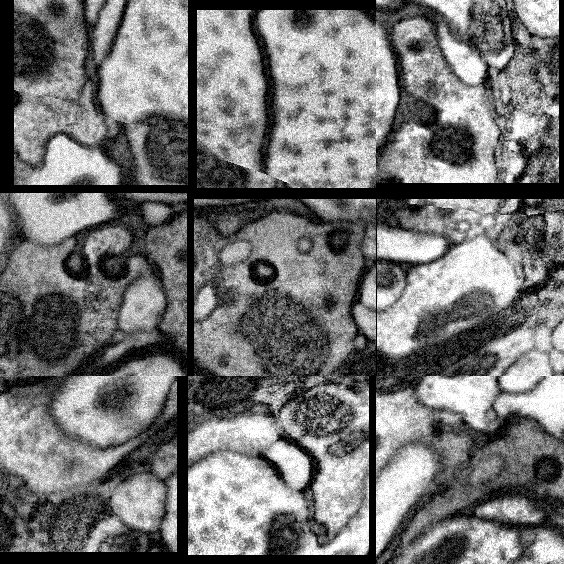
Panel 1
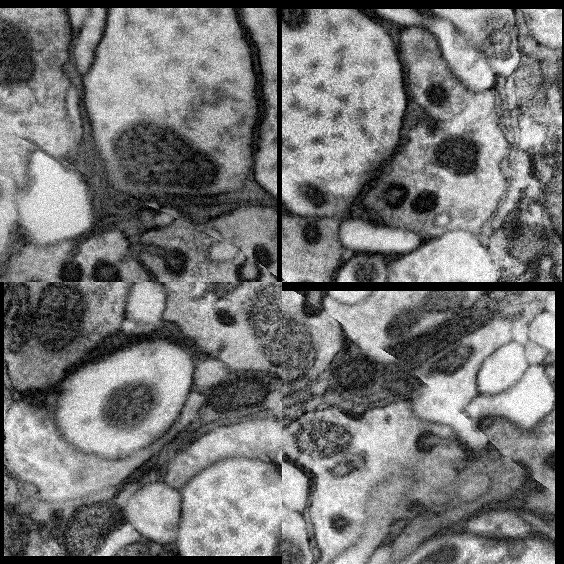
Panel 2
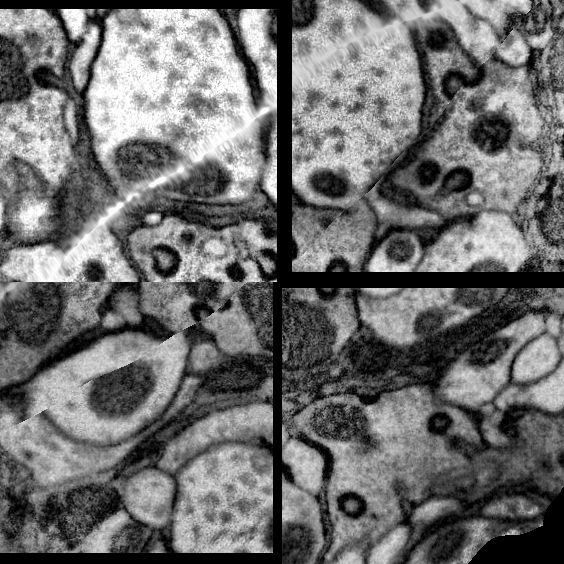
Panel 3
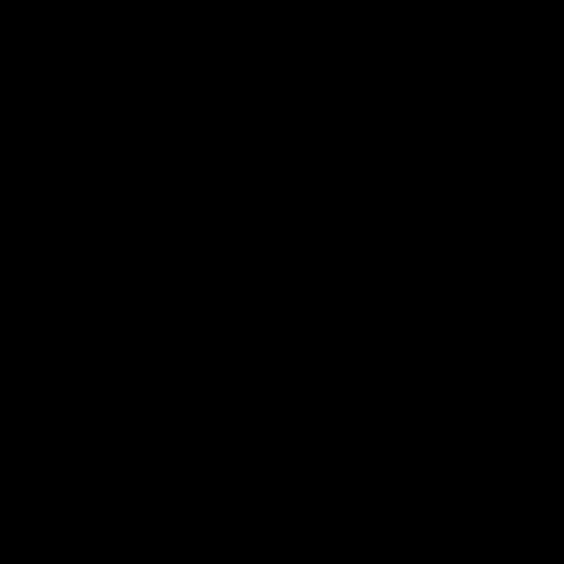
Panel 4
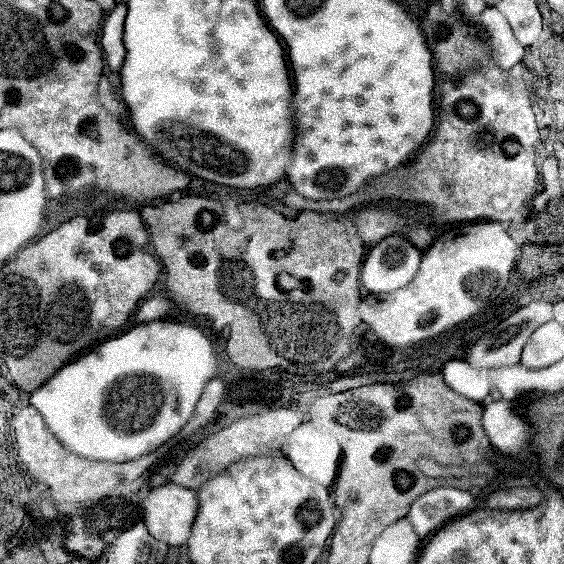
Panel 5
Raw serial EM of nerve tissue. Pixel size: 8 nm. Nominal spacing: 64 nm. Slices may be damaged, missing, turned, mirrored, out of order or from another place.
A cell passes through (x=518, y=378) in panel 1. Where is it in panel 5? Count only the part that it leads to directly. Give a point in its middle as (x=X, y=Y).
(x=548, y=345)

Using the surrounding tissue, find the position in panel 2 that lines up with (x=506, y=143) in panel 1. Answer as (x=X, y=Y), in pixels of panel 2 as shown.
(x=511, y=153)

